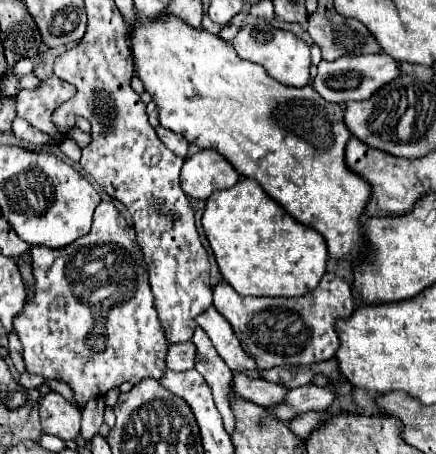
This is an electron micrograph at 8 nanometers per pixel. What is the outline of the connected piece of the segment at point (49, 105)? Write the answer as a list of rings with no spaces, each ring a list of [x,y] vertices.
[[[52,74],[38,88],[20,90],[18,116],[26,118],[34,128],[50,134],[56,140],[70,138],[80,148],[84,148],[84,146],[88,146],[88,140],[92,140],[88,132],[82,132],[76,126],[72,130],[58,130],[58,126],[52,122],[54,110],[60,104],[64,104],[68,98],[72,98],[72,94],[76,94],[76,88]]]

